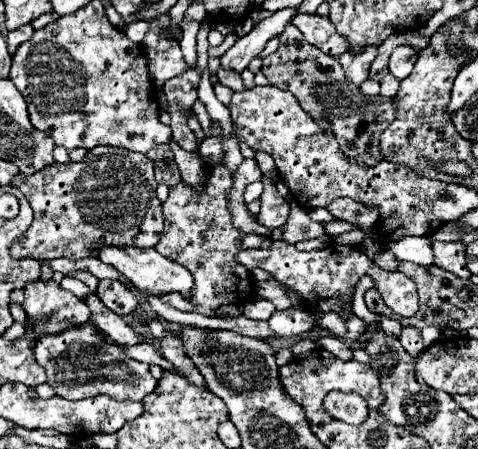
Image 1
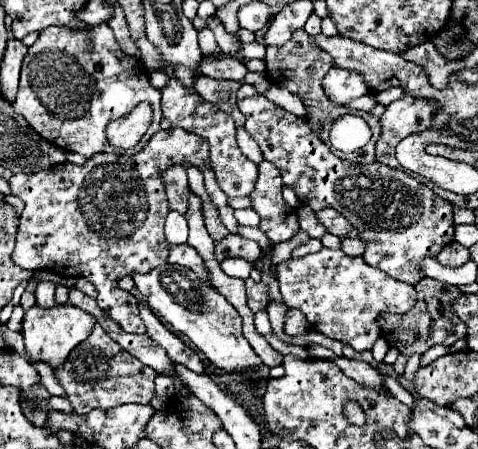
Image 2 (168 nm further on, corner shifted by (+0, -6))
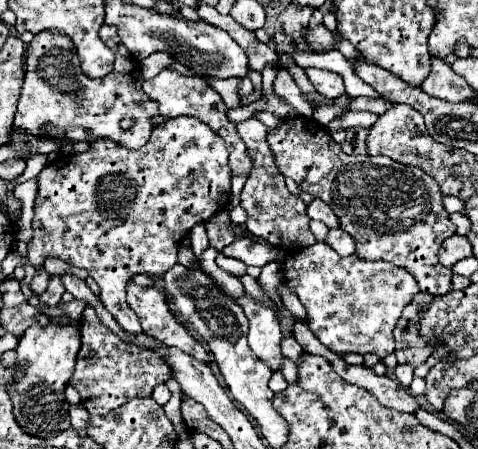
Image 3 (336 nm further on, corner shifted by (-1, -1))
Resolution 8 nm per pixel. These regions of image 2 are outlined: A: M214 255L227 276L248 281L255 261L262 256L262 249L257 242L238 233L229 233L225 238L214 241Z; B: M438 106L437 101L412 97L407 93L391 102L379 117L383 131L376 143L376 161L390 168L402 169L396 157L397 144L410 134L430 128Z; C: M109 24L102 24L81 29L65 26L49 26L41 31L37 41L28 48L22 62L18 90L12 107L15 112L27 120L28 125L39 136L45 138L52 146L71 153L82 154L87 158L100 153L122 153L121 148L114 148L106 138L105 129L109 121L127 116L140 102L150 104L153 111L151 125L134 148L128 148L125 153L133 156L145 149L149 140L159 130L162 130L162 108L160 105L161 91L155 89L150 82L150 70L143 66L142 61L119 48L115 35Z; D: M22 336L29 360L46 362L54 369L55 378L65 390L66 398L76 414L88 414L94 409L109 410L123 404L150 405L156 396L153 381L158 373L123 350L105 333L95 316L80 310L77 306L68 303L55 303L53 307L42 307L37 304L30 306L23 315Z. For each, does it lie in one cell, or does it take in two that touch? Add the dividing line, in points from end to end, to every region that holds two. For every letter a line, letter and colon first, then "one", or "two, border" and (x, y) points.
A: two, border (220, 263), (229, 257), (241, 257), (253, 263)
B: one
C: one
D: two, border (96, 322), (87, 337), (66, 356), (61, 365), (54, 369)

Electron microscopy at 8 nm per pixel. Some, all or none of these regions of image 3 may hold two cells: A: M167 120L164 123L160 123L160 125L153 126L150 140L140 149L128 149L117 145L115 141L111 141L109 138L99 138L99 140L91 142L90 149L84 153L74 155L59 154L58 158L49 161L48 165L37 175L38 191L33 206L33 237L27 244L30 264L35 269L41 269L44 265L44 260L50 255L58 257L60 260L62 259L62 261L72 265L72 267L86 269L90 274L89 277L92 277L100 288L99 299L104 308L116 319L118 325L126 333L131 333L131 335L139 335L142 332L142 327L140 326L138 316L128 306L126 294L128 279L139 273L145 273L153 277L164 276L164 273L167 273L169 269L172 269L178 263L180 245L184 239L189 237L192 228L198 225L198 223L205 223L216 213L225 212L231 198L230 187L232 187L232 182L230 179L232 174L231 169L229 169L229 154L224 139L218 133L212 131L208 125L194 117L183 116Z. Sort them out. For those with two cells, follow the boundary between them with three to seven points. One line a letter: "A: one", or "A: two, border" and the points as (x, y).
A: one

